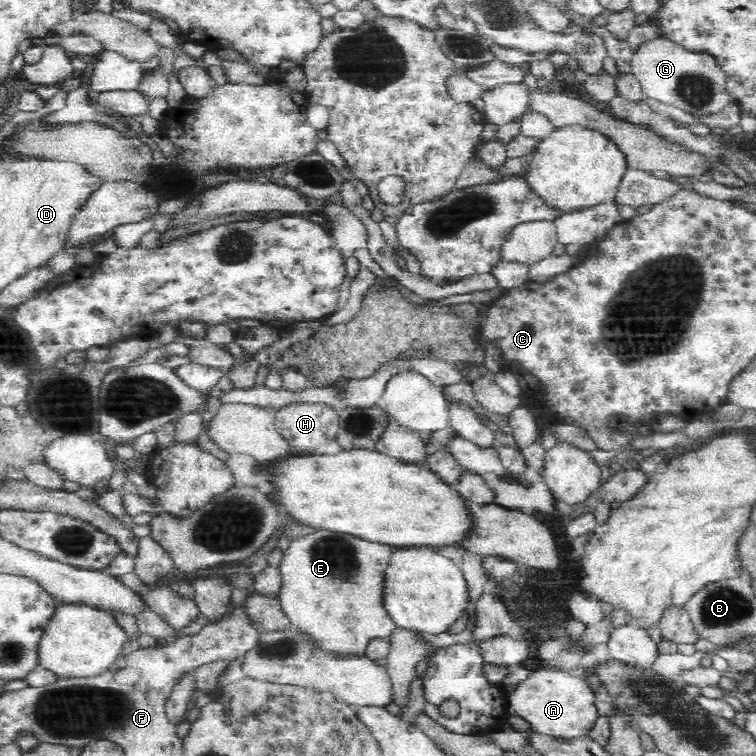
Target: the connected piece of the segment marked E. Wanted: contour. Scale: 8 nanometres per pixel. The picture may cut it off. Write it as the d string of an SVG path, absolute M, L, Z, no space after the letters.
M318 530L314 534L293 540L283 551L283 559L279 564L281 589L278 594L282 610L292 626L308 632L326 650L364 655L368 640L376 636L386 637L397 627L382 605L384 572L390 564L390 554L394 551L392 548L386 544L366 542L356 536L346 536L330 530Z

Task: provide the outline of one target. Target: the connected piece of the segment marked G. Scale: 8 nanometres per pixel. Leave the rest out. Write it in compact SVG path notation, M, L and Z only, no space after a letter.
M667 37L644 42L631 58L631 73L638 79L643 95L686 110L697 119L724 110L731 96L727 89L730 79L715 56L704 51L690 51Z

